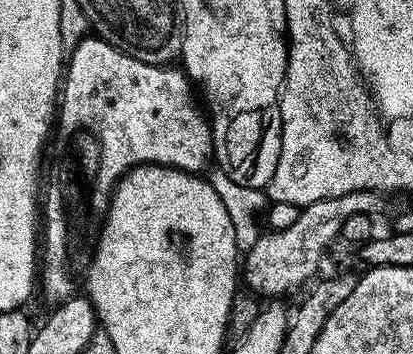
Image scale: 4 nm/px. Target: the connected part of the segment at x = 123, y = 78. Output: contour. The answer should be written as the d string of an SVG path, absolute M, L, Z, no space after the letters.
M82 38L74 51L69 52L60 83L60 104L56 109L58 164L54 167L50 188L44 191L44 236L40 241L40 295L42 291L50 305L75 298L77 291L74 290L77 287L79 290L80 280L94 260L102 224L110 211L110 196L133 167L158 163L161 167L181 167L183 171L202 173L214 154L211 120L201 106L194 104L196 91L185 70L174 65L157 67L136 61L136 57L128 57L128 53L116 49L108 40L93 38Z

